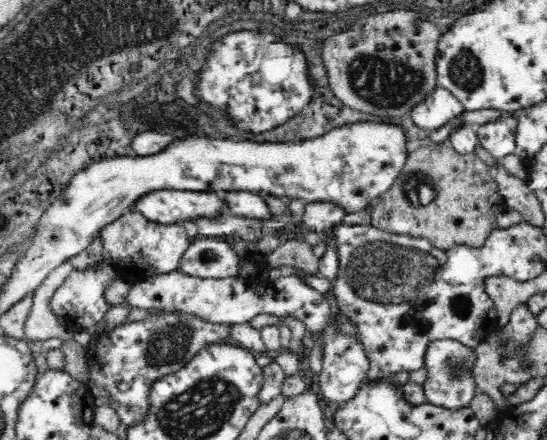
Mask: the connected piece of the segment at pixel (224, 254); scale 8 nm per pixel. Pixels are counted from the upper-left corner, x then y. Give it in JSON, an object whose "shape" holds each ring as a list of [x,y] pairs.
{"shape":[[[206,237],[189,244],[175,270],[188,277],[227,278],[237,276],[237,269],[239,256],[230,244]]]}

